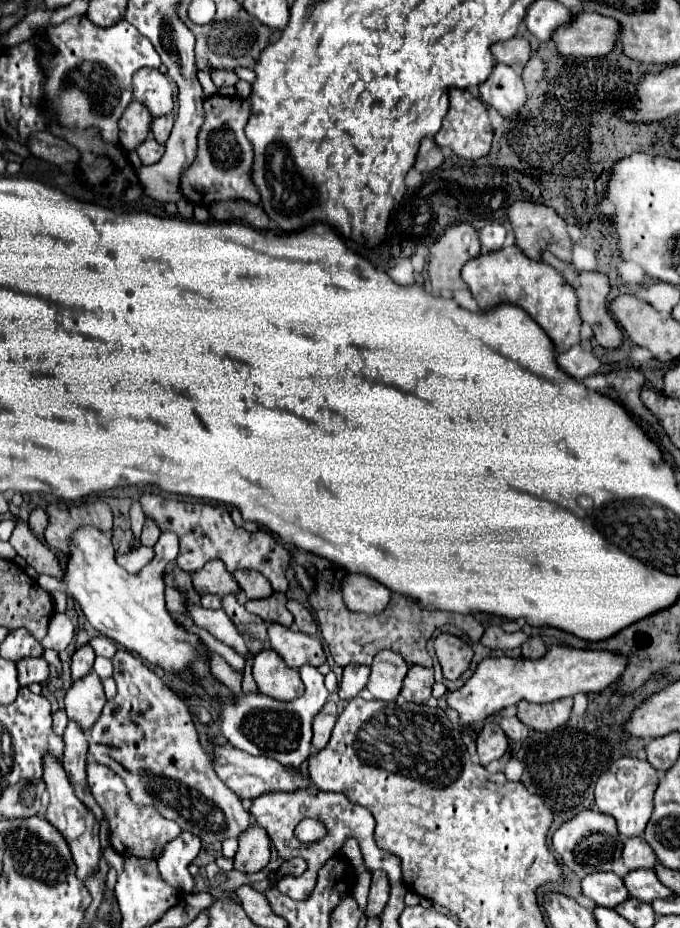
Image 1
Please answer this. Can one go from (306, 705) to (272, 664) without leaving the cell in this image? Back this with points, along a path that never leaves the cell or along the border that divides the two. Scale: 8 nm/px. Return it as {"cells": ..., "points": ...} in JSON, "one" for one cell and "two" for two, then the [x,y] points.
{"cells":"two","points":[[259,692],[263,693],[265,696],[274,698],[276,701],[281,702],[290,702],[299,699],[304,694],[305,685],[301,679],[298,670]]}

